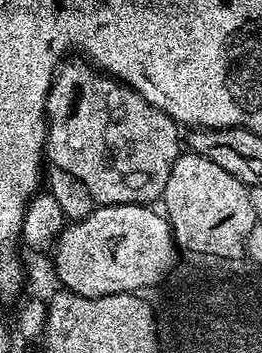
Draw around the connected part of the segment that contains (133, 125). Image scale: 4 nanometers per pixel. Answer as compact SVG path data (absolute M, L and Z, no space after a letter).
M88 62L69 63L62 63L58 67L45 103L45 156L48 163L79 178L79 182L87 186L91 198L98 205L156 205L164 197L171 166L175 166L179 155L179 125L163 114L163 110L151 106L151 102L142 98L129 84L98 70Z

